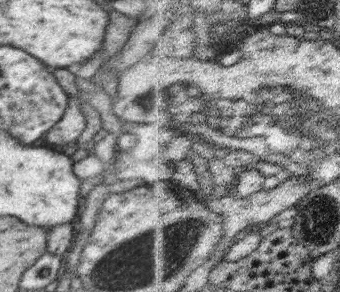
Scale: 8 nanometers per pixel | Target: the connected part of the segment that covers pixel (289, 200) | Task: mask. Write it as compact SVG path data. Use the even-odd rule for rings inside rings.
M284 176L282 183L271 190L261 189L259 192L245 198L239 197L237 193L232 193L228 196L213 199L209 207L226 218L225 237L223 237L220 246L216 249L217 254L229 254L235 236L243 232L247 226L275 221L281 212L285 212L291 206L297 206L311 191L311 179Z

